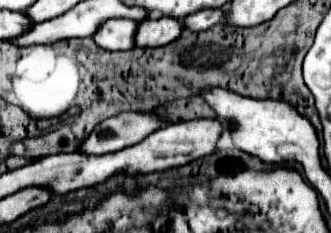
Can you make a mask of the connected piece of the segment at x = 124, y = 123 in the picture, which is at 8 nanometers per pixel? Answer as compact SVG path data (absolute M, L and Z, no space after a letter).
M118 114L106 120L98 130L94 130L82 144L80 152L86 154L106 154L128 148L158 128L154 114Z

